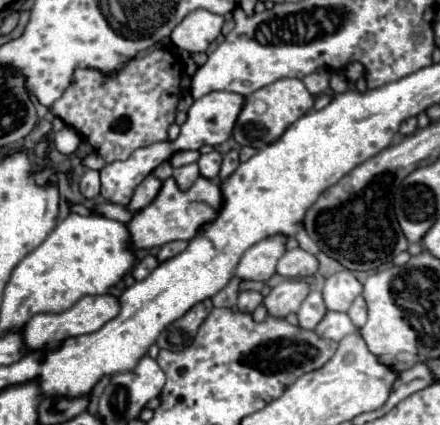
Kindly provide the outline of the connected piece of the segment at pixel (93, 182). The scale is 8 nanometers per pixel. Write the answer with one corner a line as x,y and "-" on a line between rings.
86,170
80,180
80,194
88,200
96,198
100,194
100,176
96,170

